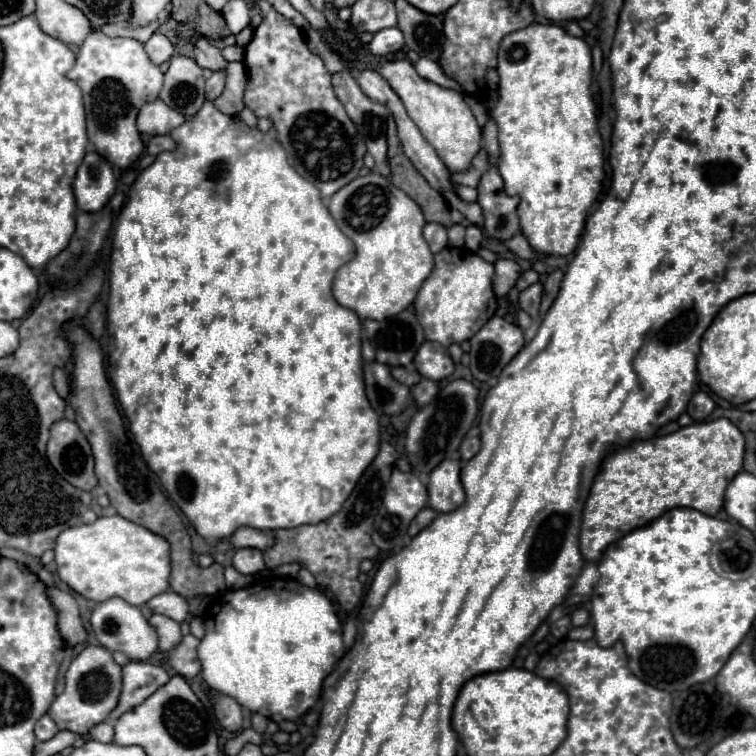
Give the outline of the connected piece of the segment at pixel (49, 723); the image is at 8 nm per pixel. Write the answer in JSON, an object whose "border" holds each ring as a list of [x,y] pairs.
{"border":[[[44,714],[38,722],[36,722],[36,738],[38,740],[50,740],[52,736],[56,736],[58,734],[58,726],[56,726],[56,722],[48,716],[48,714]]]}

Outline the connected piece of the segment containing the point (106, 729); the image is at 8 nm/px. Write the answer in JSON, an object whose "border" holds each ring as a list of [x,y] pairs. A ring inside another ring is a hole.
{"border":[[[100,722],[94,728],[90,728],[88,734],[96,742],[112,742],[112,738],[114,738],[114,726],[112,726],[112,722]]]}

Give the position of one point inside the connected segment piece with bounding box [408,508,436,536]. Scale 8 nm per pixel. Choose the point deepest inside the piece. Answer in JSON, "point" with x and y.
{"point":[424,517]}

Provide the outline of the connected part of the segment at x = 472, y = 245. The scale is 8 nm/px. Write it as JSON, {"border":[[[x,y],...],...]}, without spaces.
{"border":[[[468,226],[466,228],[466,248],[476,252],[480,246],[480,240],[482,240],[482,230],[478,226]]]}

